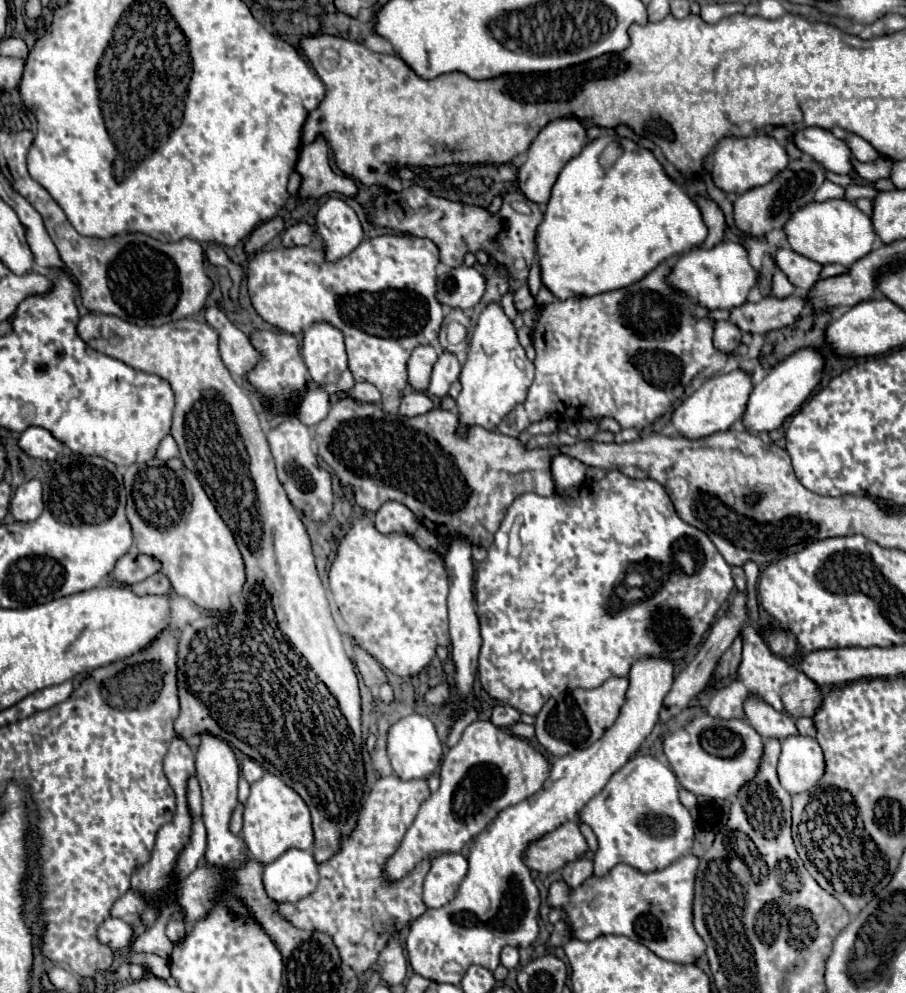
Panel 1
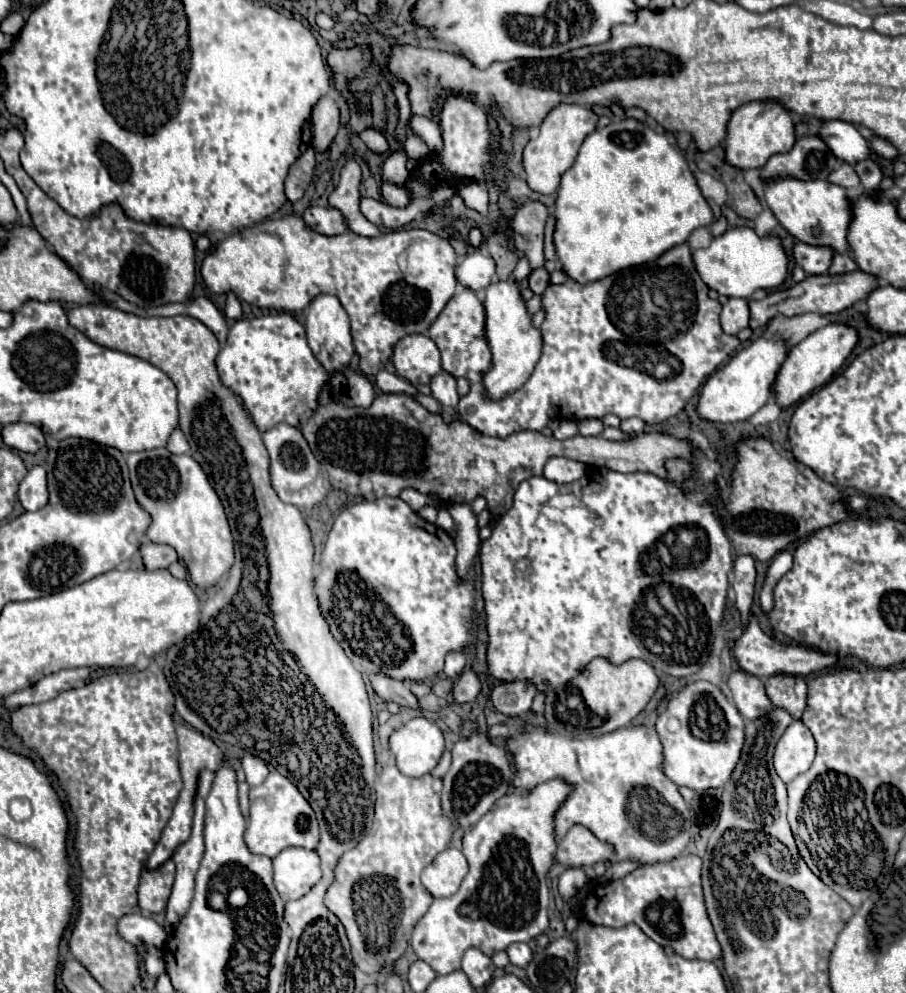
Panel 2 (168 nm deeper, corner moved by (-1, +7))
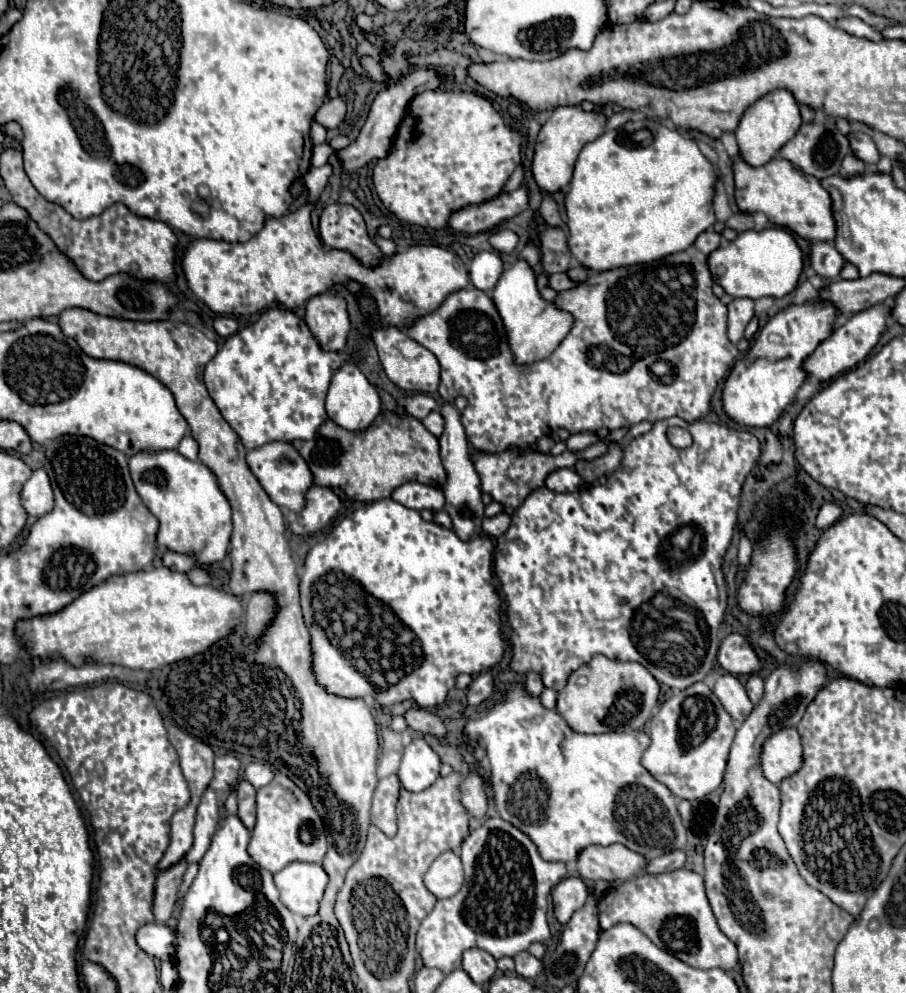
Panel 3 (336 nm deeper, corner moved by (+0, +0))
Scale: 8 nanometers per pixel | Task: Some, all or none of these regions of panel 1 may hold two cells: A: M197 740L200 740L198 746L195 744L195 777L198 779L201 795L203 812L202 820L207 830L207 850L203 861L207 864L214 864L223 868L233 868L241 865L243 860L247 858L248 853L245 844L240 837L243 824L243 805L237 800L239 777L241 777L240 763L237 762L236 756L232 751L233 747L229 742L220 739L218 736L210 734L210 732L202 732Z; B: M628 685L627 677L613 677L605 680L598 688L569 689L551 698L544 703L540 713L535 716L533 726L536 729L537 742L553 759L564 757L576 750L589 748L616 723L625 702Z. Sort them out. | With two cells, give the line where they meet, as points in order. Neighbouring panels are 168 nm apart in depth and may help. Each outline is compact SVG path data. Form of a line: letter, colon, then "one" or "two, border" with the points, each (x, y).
A: two, border (238, 802), (231, 811), (228, 828), (233, 834), (239, 836)
B: one

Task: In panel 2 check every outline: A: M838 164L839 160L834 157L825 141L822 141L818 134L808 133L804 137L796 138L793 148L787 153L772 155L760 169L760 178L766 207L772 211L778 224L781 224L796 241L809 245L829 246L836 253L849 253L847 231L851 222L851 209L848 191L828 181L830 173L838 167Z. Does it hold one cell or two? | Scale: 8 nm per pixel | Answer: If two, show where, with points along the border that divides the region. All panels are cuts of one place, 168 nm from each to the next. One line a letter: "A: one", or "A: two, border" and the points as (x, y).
A: two, border (762, 180), (783, 175), (795, 176), (802, 180), (827, 180)

